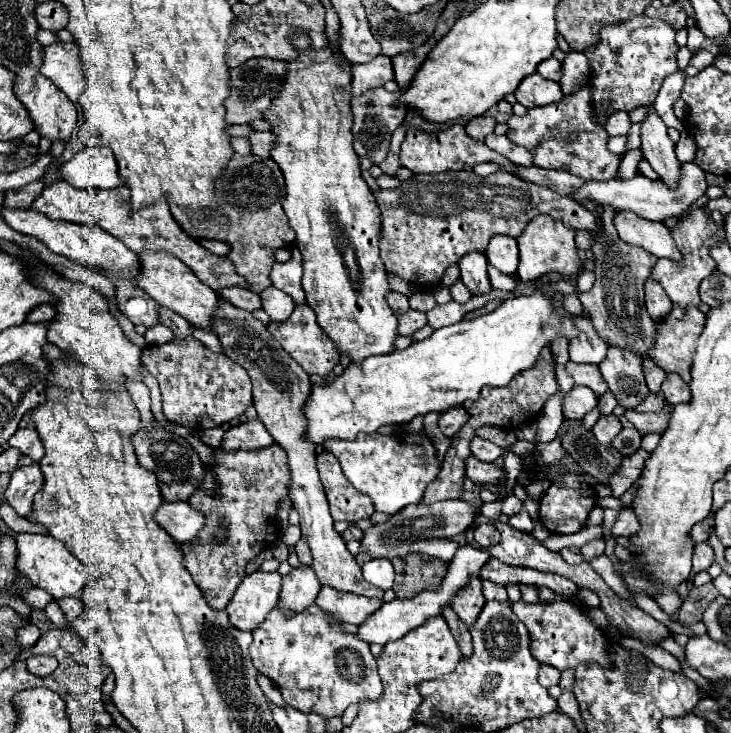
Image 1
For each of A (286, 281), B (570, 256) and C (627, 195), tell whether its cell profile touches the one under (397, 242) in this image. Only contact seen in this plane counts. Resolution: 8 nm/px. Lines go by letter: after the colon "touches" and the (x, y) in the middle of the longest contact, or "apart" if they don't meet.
A: apart
B: touches (552, 217)
C: touches (575, 199)

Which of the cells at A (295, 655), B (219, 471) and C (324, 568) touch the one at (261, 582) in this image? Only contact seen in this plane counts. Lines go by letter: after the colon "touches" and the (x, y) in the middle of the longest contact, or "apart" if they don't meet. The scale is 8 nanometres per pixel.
A: touches (265, 618)
B: touches (234, 592)
C: apart

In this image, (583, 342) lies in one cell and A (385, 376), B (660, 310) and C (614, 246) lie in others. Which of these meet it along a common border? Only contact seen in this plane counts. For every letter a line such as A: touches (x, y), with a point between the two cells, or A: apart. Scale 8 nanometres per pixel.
A: touches (578, 327)
B: apart
C: touches (598, 332)

